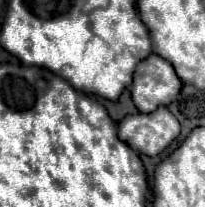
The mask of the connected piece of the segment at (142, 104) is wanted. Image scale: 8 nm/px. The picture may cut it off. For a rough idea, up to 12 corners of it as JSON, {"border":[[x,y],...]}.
{"border":[[151,54],[135,70],[139,112],[169,106],[183,84],[171,62]]}

